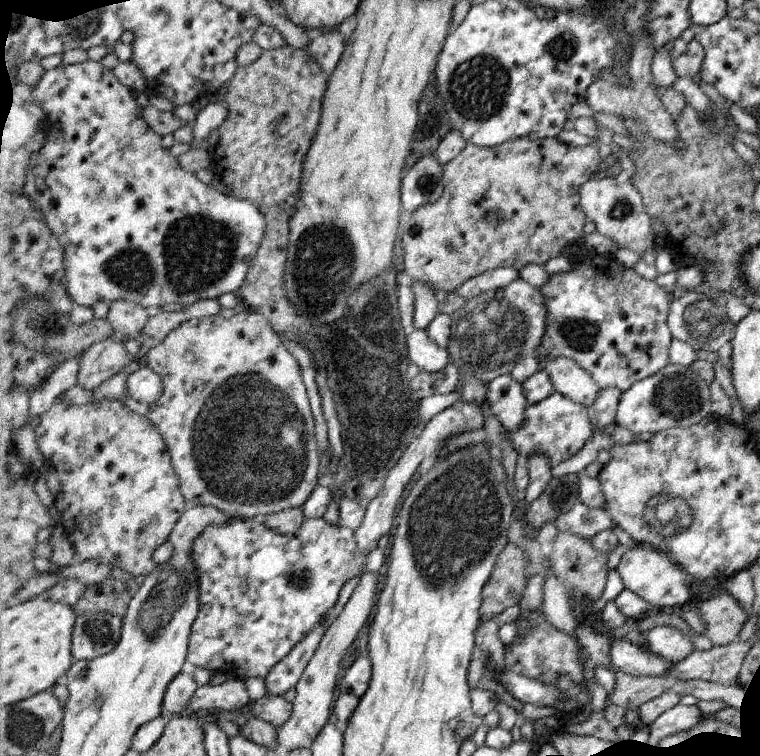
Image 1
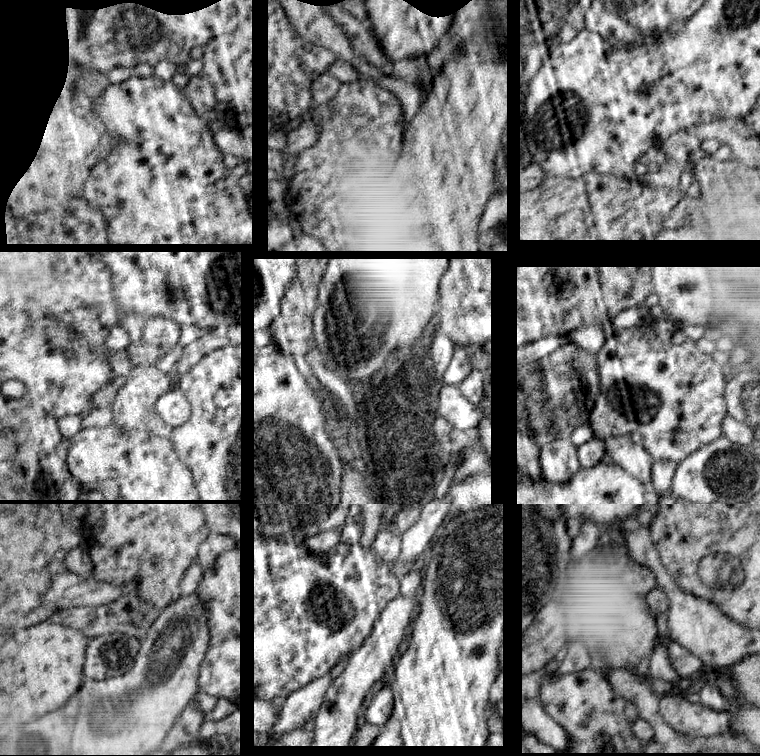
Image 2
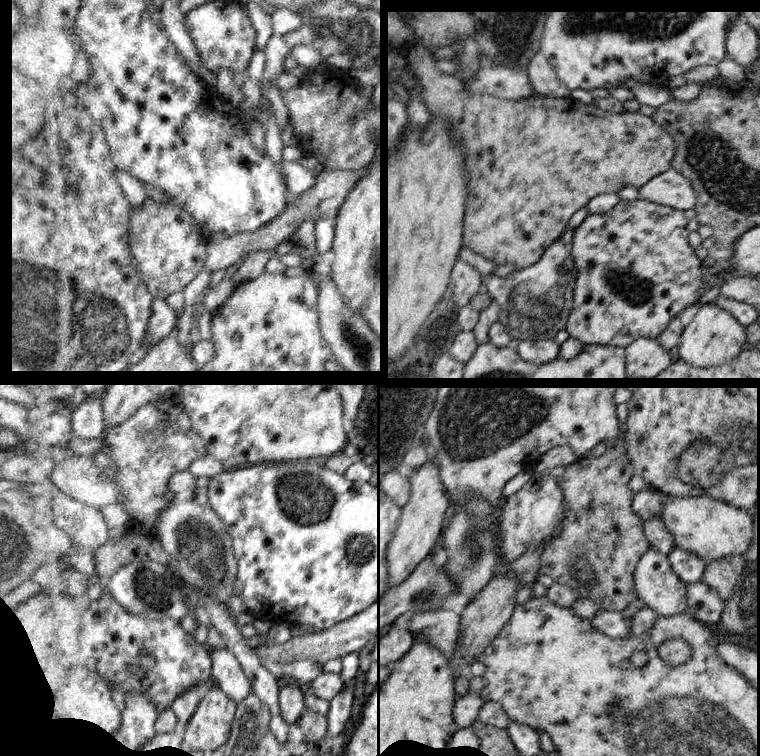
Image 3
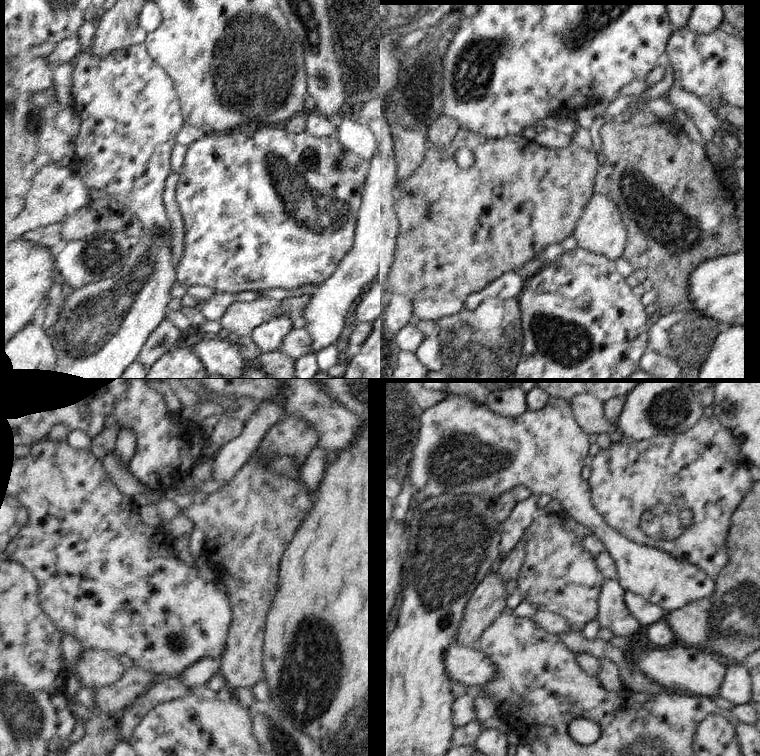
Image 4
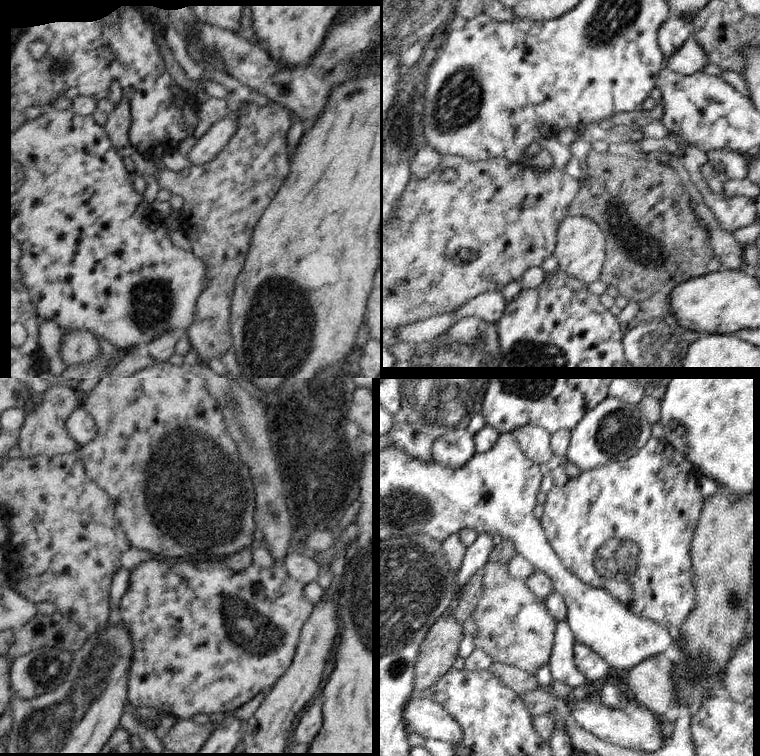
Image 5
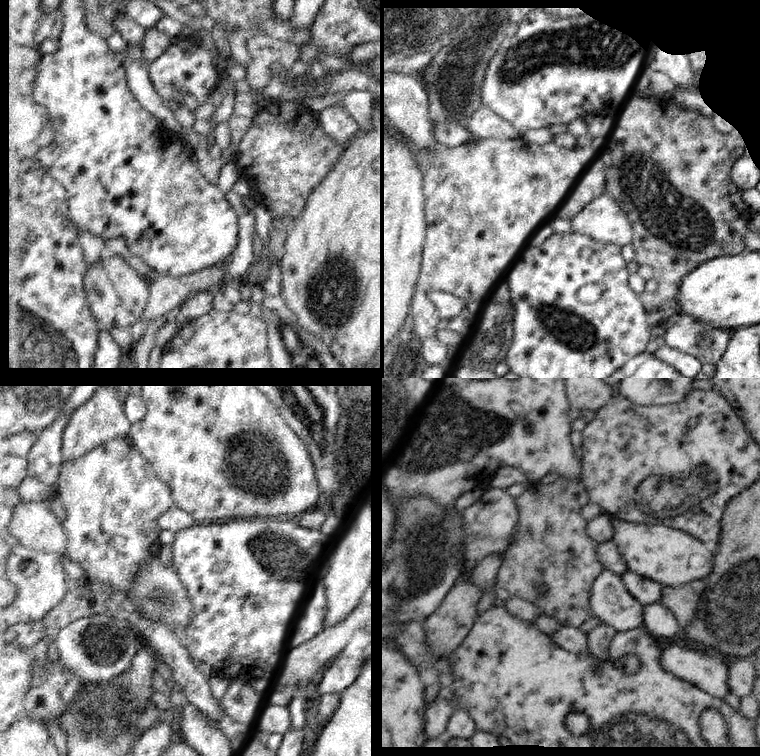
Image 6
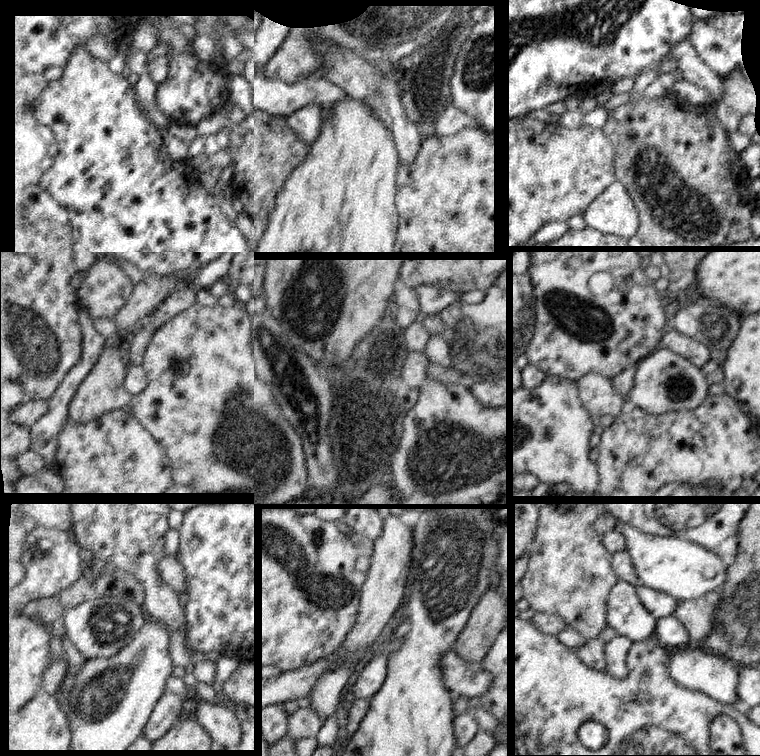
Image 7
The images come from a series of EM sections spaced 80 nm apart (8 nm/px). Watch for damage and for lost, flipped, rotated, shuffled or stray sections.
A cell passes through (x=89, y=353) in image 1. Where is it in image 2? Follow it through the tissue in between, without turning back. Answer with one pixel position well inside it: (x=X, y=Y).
(x=135, y=410)

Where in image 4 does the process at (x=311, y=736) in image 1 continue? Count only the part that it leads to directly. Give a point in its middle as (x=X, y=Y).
(x=327, y=315)

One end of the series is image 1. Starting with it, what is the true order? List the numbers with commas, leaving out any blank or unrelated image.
1, 2, 5, 4, 7, 6, 3

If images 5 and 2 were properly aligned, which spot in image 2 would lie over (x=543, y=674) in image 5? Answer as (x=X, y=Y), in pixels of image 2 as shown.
(x=641, y=675)

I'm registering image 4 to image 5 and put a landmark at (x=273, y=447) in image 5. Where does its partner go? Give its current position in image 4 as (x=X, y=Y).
(x=329, y=14)

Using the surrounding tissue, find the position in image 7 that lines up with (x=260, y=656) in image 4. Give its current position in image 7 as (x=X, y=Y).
(x=263, y=276)

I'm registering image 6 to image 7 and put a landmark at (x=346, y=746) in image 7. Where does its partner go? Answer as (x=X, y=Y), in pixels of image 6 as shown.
(x=313, y=741)

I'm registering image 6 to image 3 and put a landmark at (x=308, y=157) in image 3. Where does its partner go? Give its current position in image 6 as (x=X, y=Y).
(x=259, y=195)

